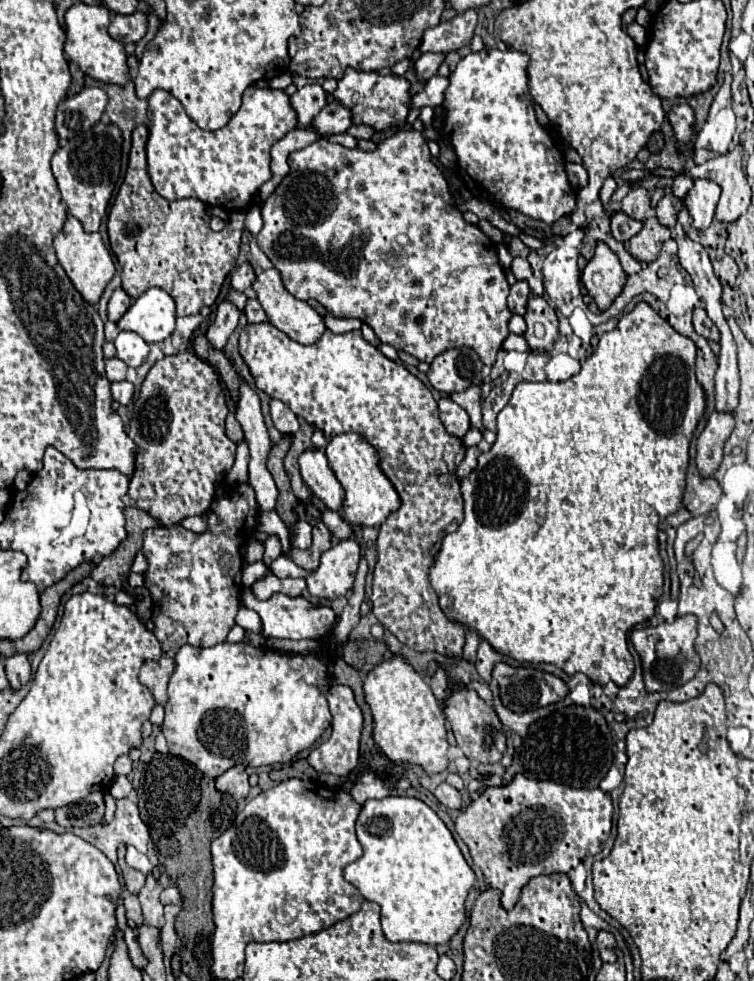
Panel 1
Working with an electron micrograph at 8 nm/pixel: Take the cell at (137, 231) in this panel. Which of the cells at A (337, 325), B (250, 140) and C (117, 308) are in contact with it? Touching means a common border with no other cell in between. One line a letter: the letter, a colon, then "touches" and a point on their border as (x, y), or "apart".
A: apart
B: touches (153, 184)
C: touches (127, 293)

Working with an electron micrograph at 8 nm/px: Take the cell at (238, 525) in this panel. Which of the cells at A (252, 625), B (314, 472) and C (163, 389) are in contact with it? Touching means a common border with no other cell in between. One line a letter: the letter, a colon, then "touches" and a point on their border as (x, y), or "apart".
A: touches (236, 614)
B: apart
C: touches (170, 526)

